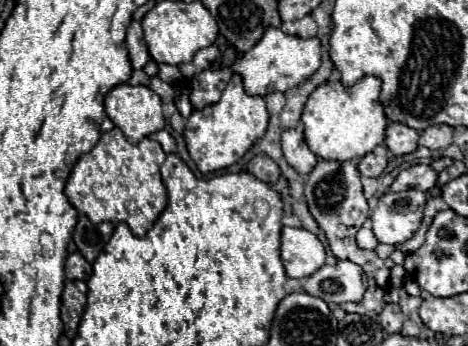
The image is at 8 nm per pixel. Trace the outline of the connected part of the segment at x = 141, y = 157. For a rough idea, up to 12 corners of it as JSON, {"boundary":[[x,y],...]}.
{"boundary":[[118,127],[78,159],[64,193],[92,223],[136,237],[168,203],[166,153]]}

